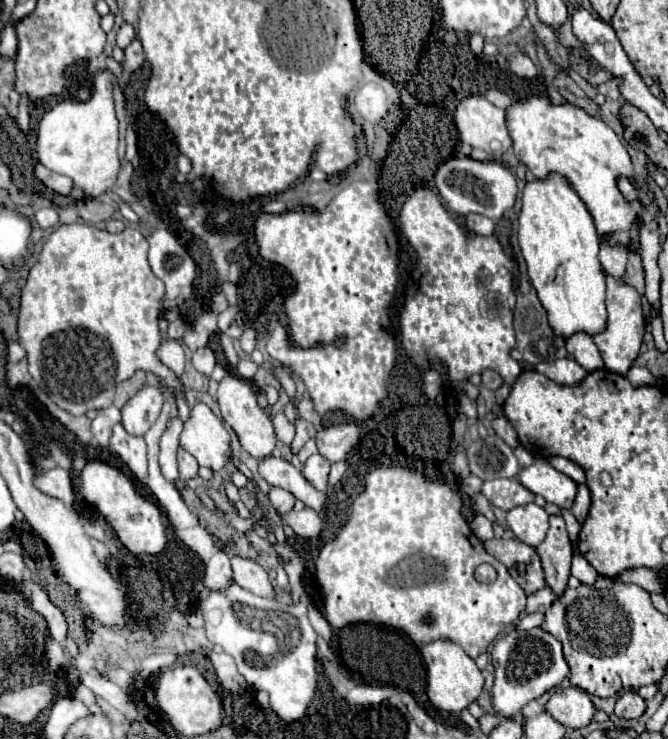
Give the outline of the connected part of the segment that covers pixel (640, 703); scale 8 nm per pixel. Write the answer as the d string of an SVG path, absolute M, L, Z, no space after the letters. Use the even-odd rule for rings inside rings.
M630 691L630 693L624 693L616 701L616 711L614 713L620 719L636 719L636 717L640 717L644 713L644 709L646 709L646 701L638 693Z

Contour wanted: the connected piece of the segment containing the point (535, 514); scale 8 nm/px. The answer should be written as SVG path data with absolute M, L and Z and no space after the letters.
M536 503L516 507L508 511L508 527L514 531L514 535L522 543L536 547L546 537L548 513L542 507L538 507Z

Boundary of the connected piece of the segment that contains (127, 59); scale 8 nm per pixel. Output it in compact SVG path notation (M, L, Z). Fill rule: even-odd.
M134 39L126 49L124 49L124 67L128 71L136 71L144 63L144 49L138 39Z

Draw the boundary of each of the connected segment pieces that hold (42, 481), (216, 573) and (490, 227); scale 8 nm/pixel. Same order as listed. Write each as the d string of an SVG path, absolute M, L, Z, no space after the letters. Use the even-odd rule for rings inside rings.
M56 467L56 469L50 469L50 471L44 471L44 473L36 475L34 483L36 483L36 487L40 491L44 491L46 495L58 497L68 507L74 503L74 491L72 491L72 481L70 481L70 471L64 471L60 467Z
M216 553L210 563L208 563L208 571L202 579L204 587L208 587L210 591L220 591L224 587L228 587L232 581L232 571L230 571L230 561L226 553Z
M468 215L466 217L466 225L476 235L488 237L488 235L494 233L494 221L488 219L488 217L482 217L482 215Z

